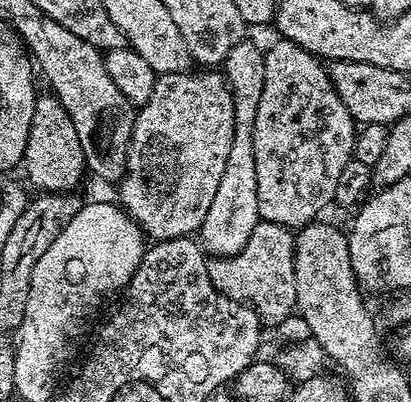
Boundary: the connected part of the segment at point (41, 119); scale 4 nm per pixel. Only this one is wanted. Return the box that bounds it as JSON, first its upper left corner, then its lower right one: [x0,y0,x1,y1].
[22,93,86,194]

